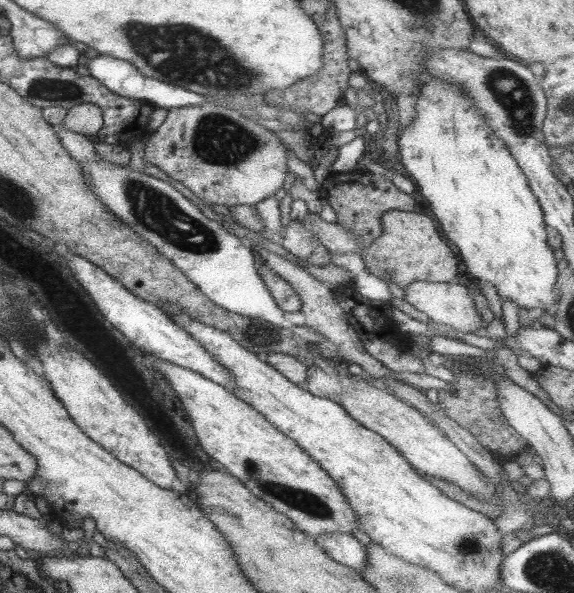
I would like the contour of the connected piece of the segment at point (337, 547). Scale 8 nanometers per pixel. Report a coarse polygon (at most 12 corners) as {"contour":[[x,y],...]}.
{"contour":[[323,534],[316,544],[361,573],[365,546],[349,534]]}

